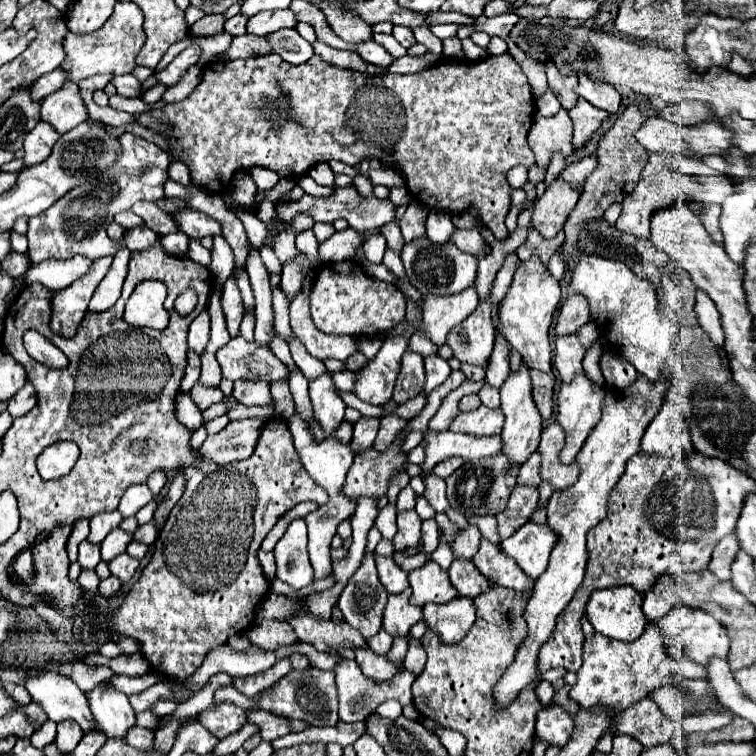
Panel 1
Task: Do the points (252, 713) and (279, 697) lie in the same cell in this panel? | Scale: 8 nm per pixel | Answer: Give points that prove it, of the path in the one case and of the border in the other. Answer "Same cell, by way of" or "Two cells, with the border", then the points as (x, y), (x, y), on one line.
Two cells, with the border (258, 708), (262, 711), (270, 712), (271, 714), (280, 717), (306, 720), (307, 722), (309, 722), (310, 727)

